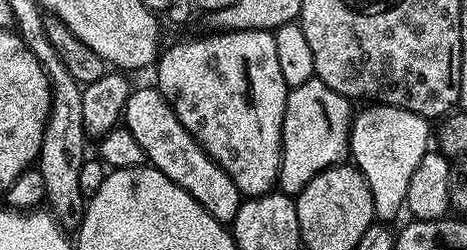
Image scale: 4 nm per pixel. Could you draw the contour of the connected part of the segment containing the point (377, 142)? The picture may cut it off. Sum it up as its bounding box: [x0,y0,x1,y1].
[348,105,430,215]

